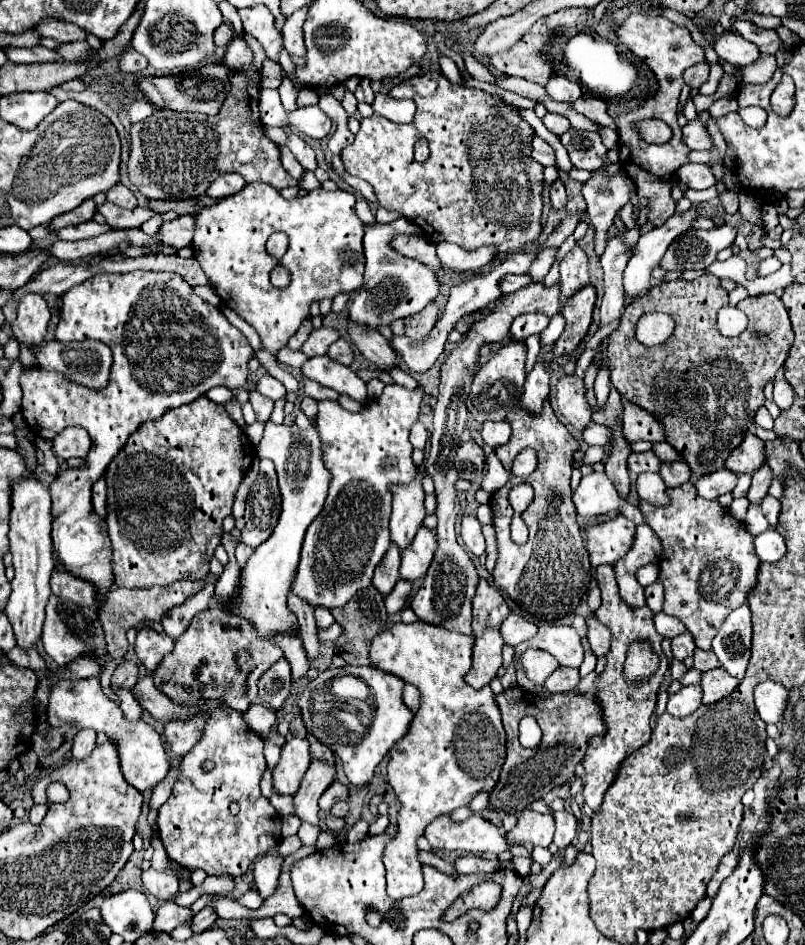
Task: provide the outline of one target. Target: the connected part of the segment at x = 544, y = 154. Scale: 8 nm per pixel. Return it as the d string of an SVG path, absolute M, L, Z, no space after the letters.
M539 136L533 138L533 158L541 166L555 166L555 150L545 140L541 140Z

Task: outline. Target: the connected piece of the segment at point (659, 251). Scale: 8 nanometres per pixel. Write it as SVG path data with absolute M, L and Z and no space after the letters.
M691 208L683 214L673 214L663 226L643 234L625 268L625 294L645 294L651 288L651 270L659 264L669 244L683 232L693 228L693 222L703 216L701 208Z

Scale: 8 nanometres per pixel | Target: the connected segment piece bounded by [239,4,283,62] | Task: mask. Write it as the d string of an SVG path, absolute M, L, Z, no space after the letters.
M257 4L253 8L239 10L239 16L243 22L243 30L261 42L261 46L267 52L267 58L277 62L283 42L281 42L279 30L275 28L275 20L269 8L265 4Z

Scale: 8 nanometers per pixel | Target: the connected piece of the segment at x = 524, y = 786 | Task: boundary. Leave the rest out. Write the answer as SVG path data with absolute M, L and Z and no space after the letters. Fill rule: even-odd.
M509 688L495 696L497 706L503 716L503 726L507 732L507 758L501 770L501 778L489 794L489 810L519 814L535 800L541 800L553 788L575 780L575 768L583 762L587 744L593 736L603 736L607 732L603 710L597 696L587 696L581 692L565 694L531 694L523 688ZM523 716L533 716L543 730L541 744L527 750L517 740L517 726Z

